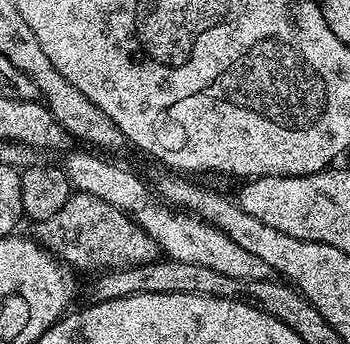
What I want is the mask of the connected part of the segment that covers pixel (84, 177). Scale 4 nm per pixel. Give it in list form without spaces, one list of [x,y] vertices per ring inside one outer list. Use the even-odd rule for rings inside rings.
[[[71,154],[67,158],[65,169],[72,187],[78,193],[97,196],[128,214],[154,239],[166,257],[181,260],[185,264],[201,264],[204,268],[213,268],[213,272],[221,272],[221,276],[229,276],[242,282],[265,282],[272,277],[271,266],[265,264],[261,256],[245,252],[245,248],[241,248],[241,244],[236,241],[229,240],[225,232],[207,225],[190,213],[176,212],[170,205],[160,204],[148,183],[146,186],[137,175],[130,174],[123,167],[113,166],[93,154]]]

